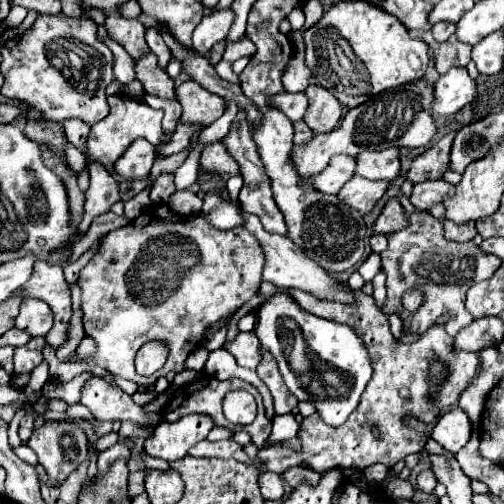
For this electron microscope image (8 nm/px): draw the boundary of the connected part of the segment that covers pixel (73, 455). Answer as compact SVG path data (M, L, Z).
M46 421L32 431L28 447L38 455L38 463L48 471L52 485L60 485L88 459L88 437L74 421Z

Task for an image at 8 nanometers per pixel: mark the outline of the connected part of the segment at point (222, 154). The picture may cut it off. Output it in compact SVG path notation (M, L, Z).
M206 143L200 155L200 165L206 171L218 171L218 173L228 173L228 175L238 173L236 159L224 149L222 143Z

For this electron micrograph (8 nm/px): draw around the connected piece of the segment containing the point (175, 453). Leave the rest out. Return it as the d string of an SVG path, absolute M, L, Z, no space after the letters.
M188 415L178 423L162 421L156 425L152 437L144 441L144 451L166 461L182 459L196 443L206 439L212 427L214 421L210 415Z

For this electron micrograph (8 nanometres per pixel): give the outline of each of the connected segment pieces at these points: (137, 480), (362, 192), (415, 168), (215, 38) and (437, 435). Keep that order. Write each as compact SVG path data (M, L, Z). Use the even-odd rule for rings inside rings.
M142 469L142 471L136 471L136 473L130 475L130 481L128 481L128 495L130 497L144 491L144 475L146 473L148 473L148 469Z
M354 175L338 193L338 197L348 203L350 207L358 209L360 213L370 213L374 205L382 199L386 193L390 181L370 181L362 179L360 175Z
M448 133L444 135L438 143L434 143L428 151L424 151L422 155L418 155L406 175L406 179L410 179L412 183L422 183L428 179L440 179L446 169L448 169L448 161L450 161L450 147L454 141L456 133Z
M230 9L206 15L192 33L192 49L198 55L208 55L208 51L212 49L214 43L218 43L220 39L226 39L232 19L234 19L234 15Z
M452 409L444 413L432 427L430 437L438 441L446 451L458 453L470 439L470 421L462 409Z

